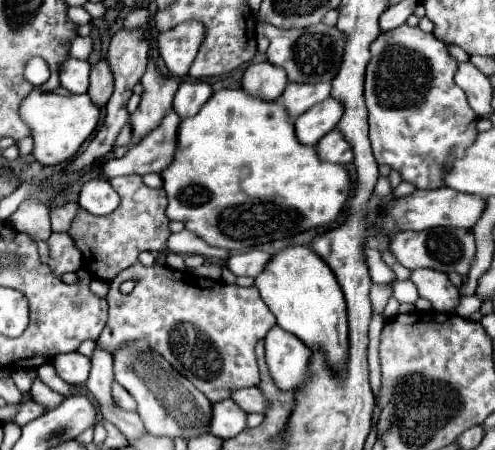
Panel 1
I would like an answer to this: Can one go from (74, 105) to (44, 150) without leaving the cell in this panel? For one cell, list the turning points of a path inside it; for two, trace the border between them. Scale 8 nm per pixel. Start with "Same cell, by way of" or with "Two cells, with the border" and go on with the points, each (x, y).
Same cell, by way of (60, 128)

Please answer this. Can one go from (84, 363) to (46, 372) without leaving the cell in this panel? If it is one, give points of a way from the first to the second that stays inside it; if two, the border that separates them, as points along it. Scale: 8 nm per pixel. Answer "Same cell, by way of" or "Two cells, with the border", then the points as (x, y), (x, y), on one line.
Two cells, with the border (52, 363), (52, 365), (55, 367), (56, 373), (65, 382), (68, 382), (71, 385)

